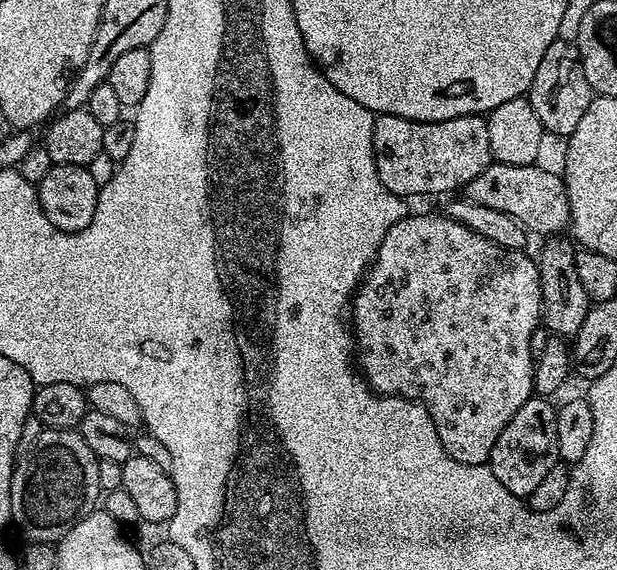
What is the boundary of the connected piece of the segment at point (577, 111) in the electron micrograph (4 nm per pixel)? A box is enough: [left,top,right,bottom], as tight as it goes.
[527,40,595,138]

